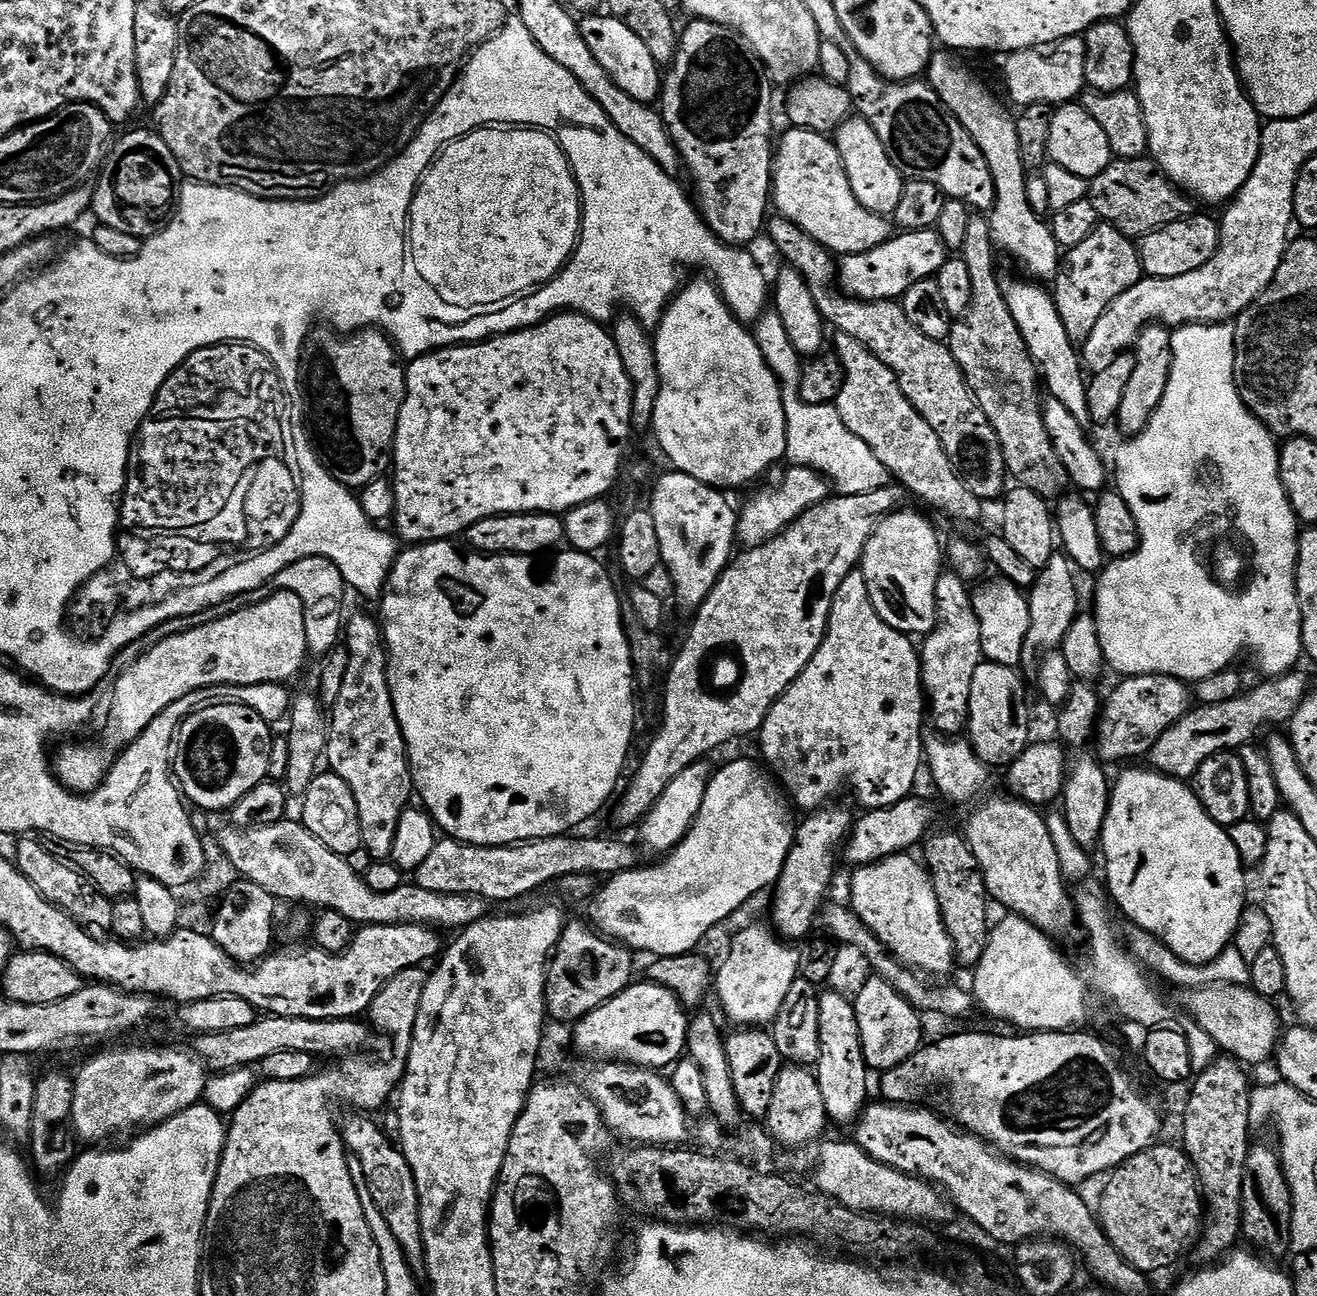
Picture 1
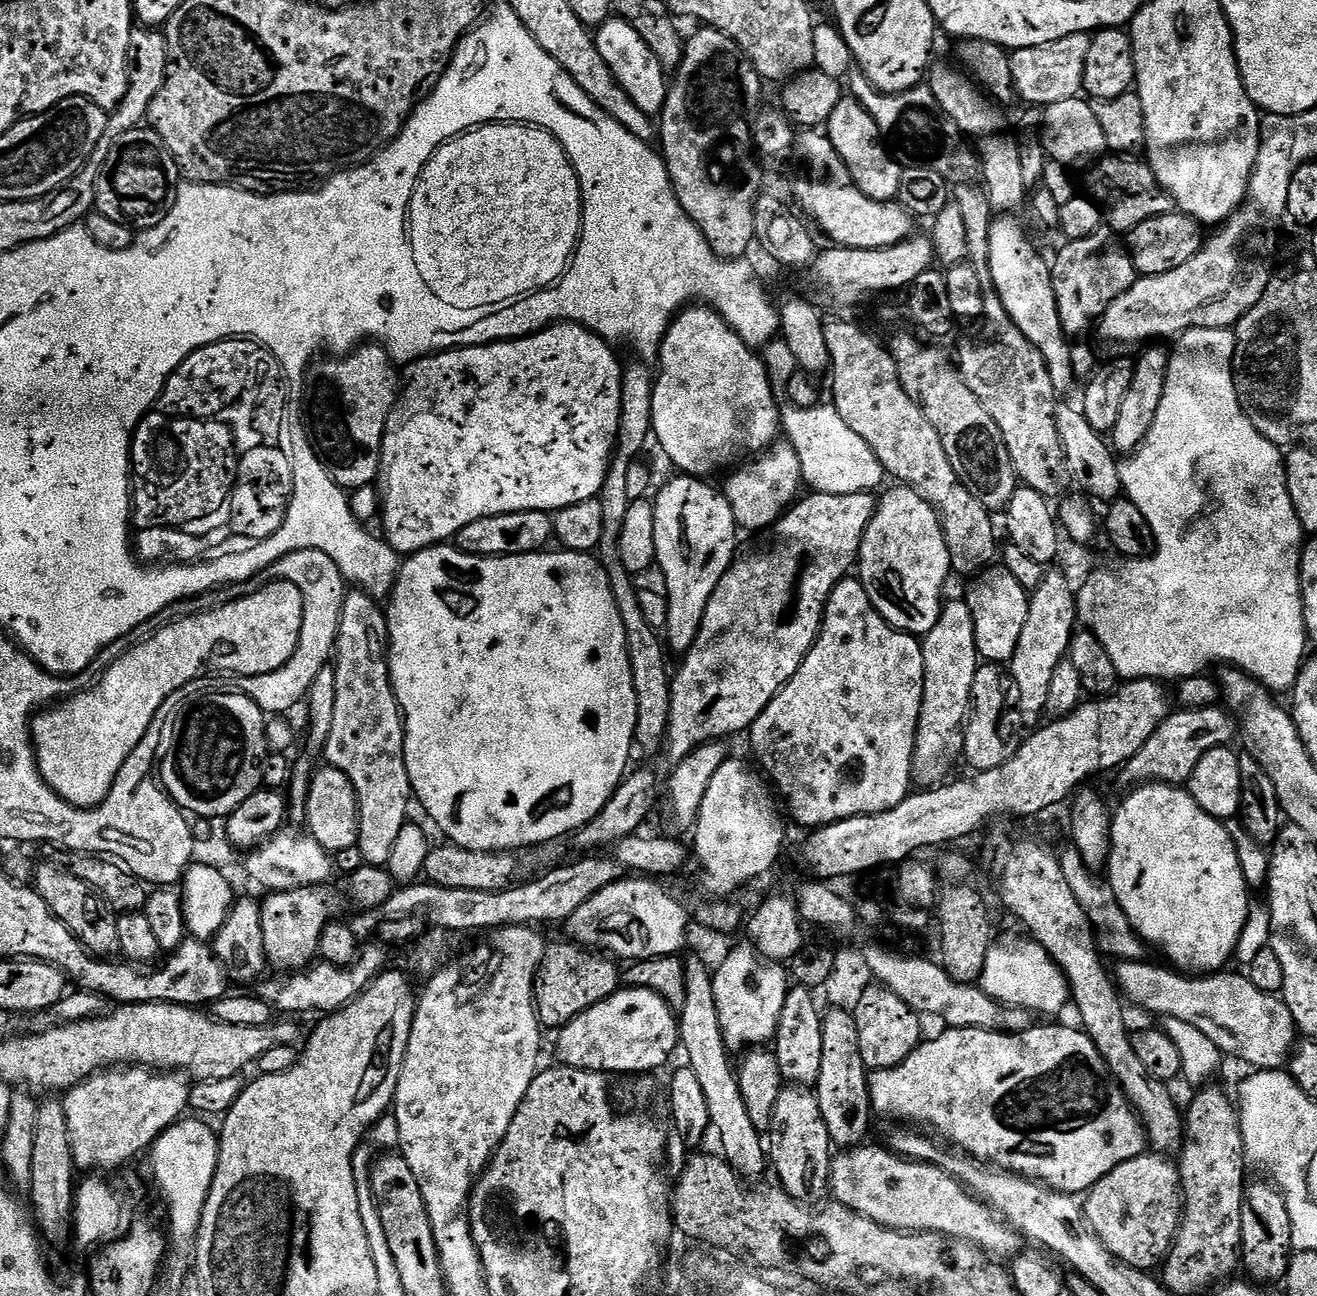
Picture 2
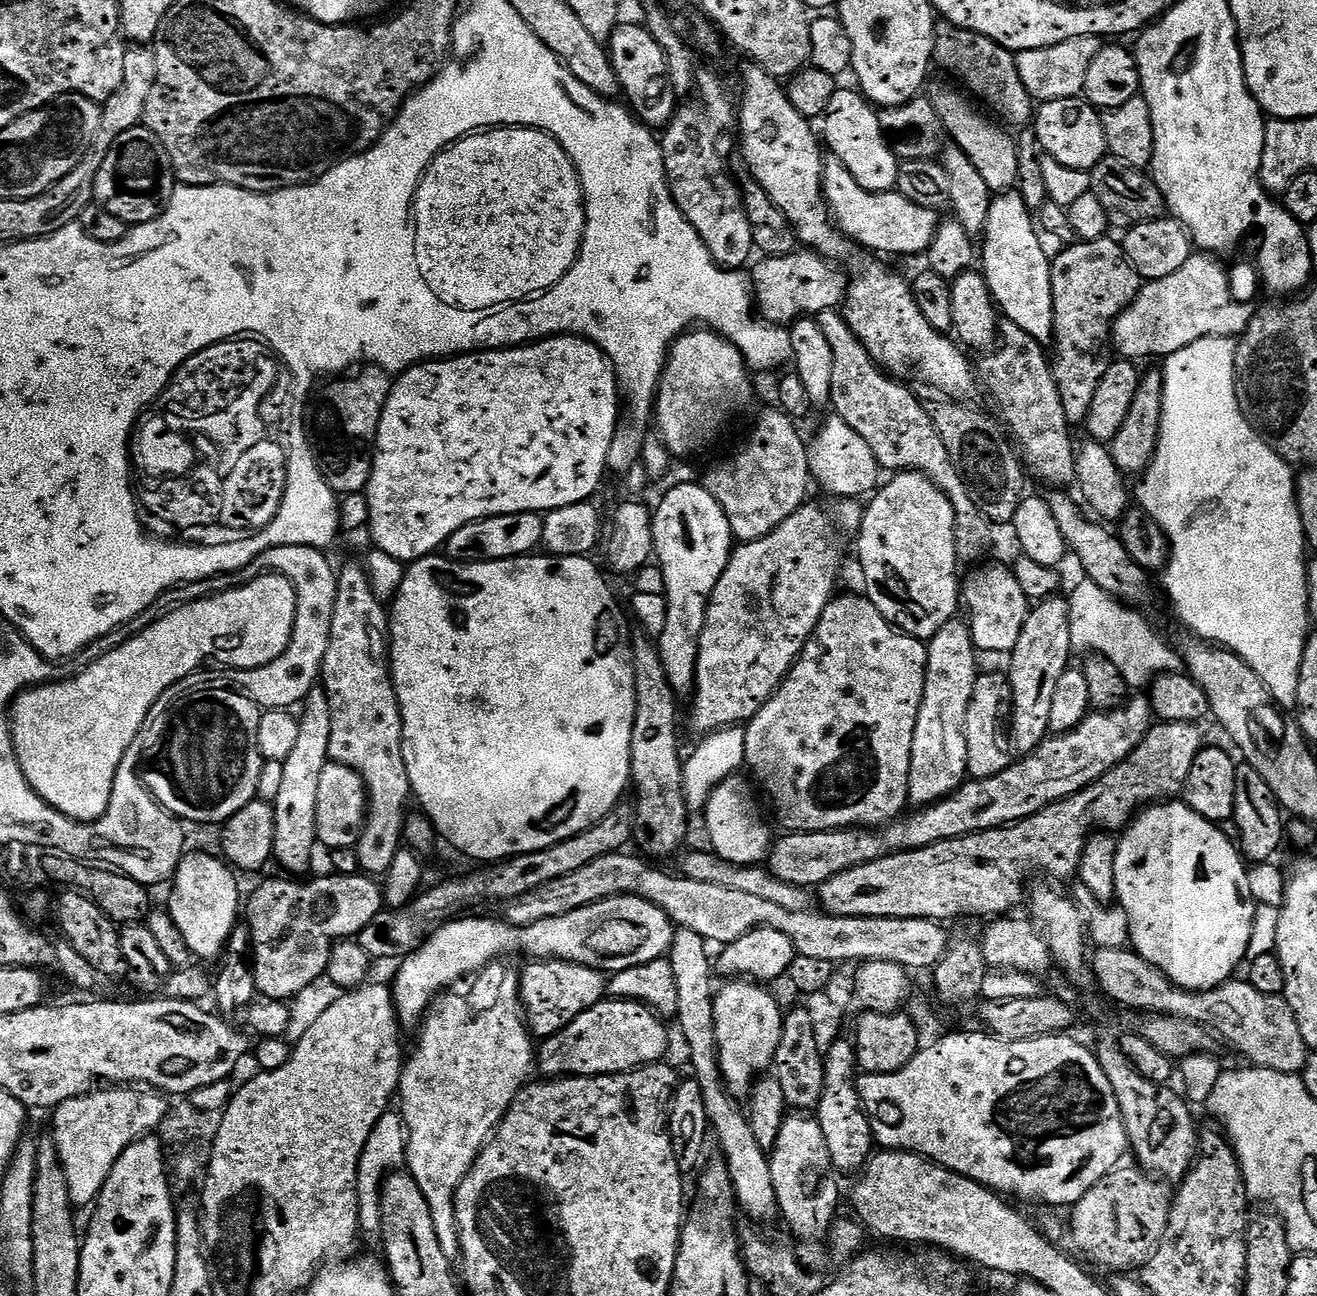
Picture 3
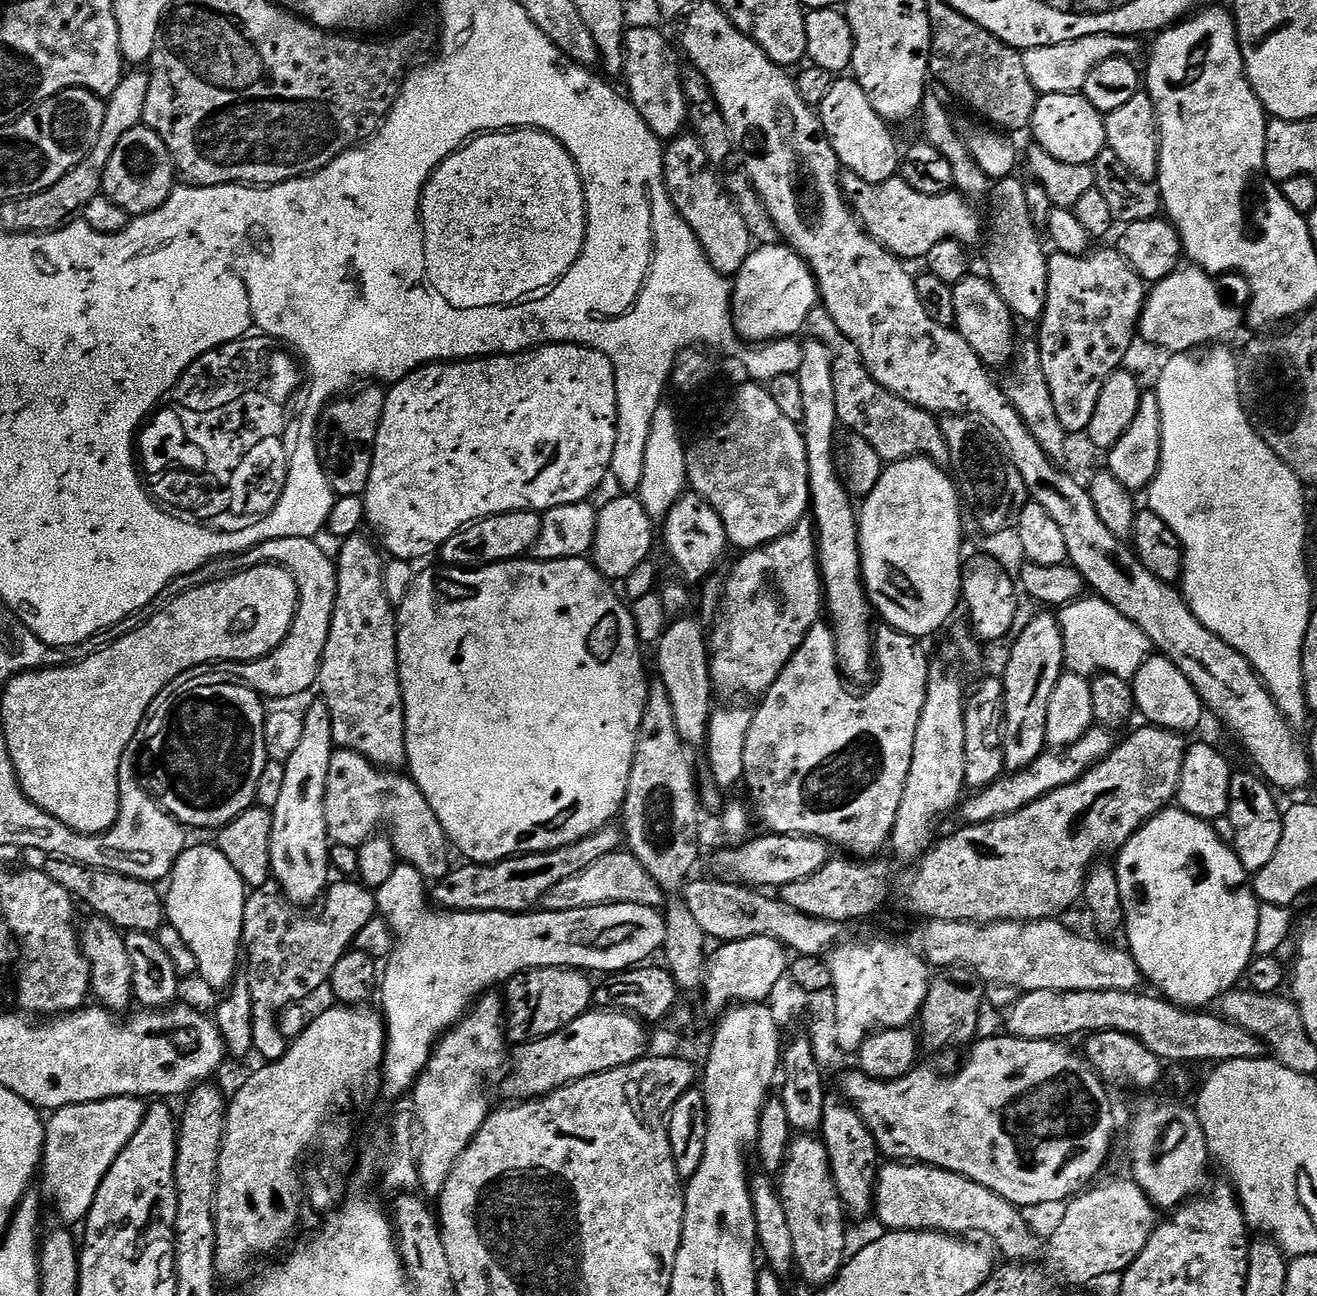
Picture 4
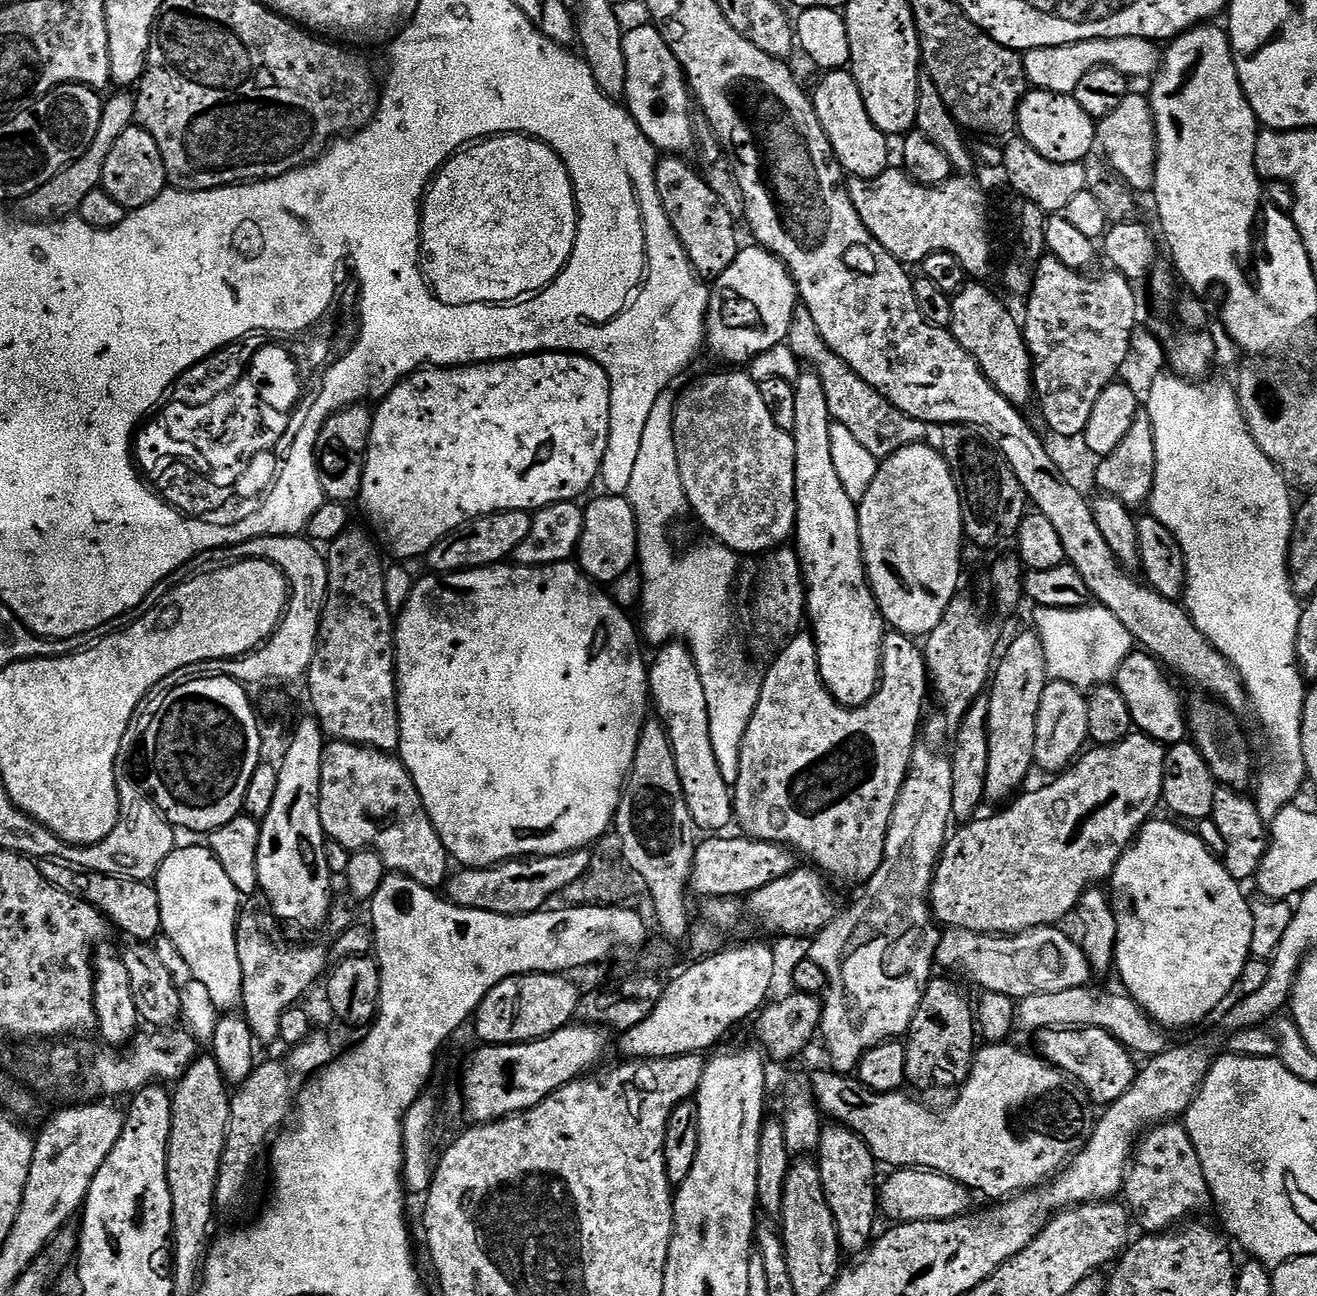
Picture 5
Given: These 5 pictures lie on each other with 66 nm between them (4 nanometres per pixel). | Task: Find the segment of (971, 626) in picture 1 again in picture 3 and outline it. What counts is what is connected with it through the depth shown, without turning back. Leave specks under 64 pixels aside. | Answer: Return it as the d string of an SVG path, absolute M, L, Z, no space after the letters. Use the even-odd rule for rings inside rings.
M963 619L947 620L927 641L928 665L926 686L918 710L918 722L914 726L914 746L910 750L910 778L908 779L908 804L917 809L936 804L945 796L958 791L968 776L966 750L966 712L970 707L971 694L978 675L978 652L972 641L969 625Z

